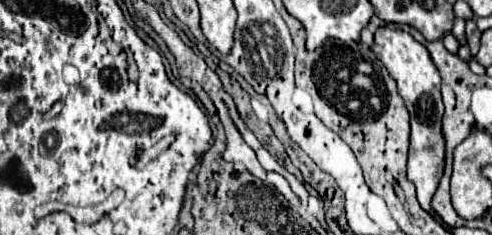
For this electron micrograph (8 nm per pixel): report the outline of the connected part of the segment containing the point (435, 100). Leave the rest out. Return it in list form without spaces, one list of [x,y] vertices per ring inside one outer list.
[[[378,28],[374,34],[372,52],[386,66],[390,76],[398,82],[400,96],[404,98],[406,108],[410,112],[412,136],[410,136],[410,156],[408,156],[408,180],[416,184],[420,206],[426,212],[430,212],[430,200],[444,174],[444,156],[446,156],[446,140],[442,136],[444,106],[440,96],[438,68],[434,66],[428,50],[402,30]]]

